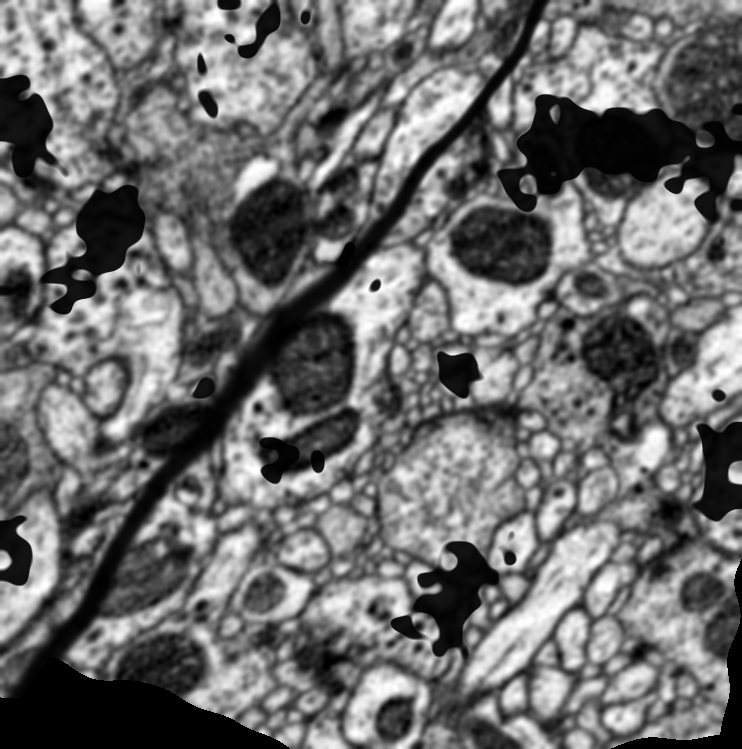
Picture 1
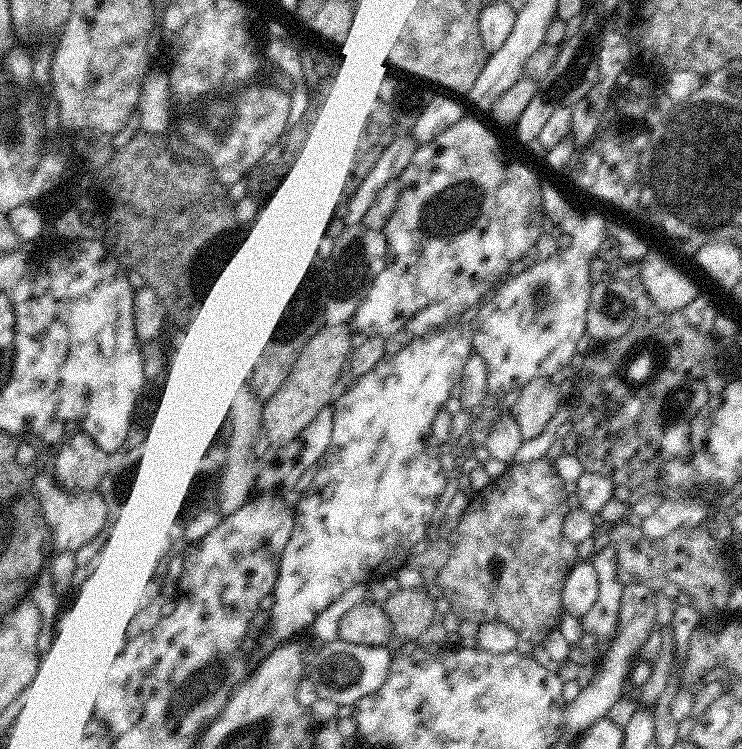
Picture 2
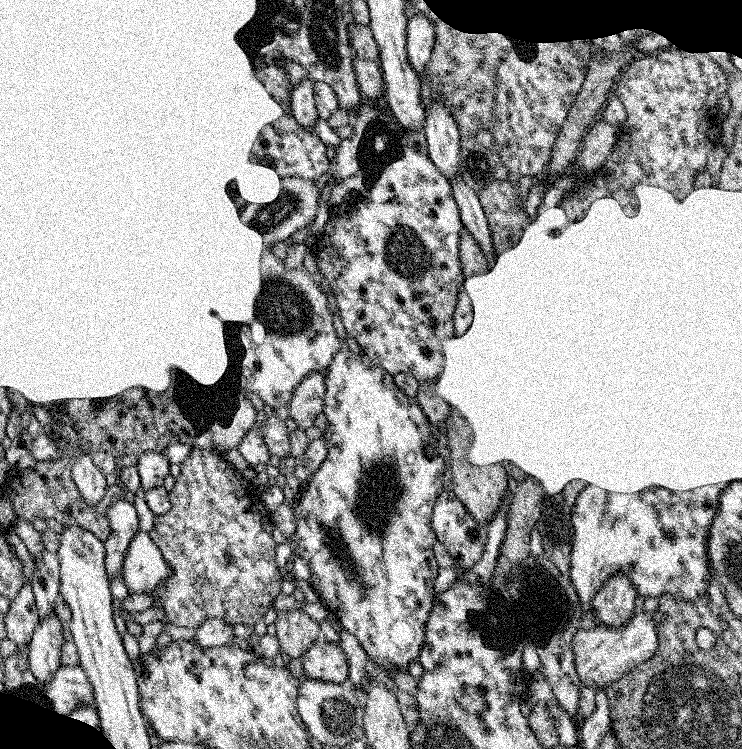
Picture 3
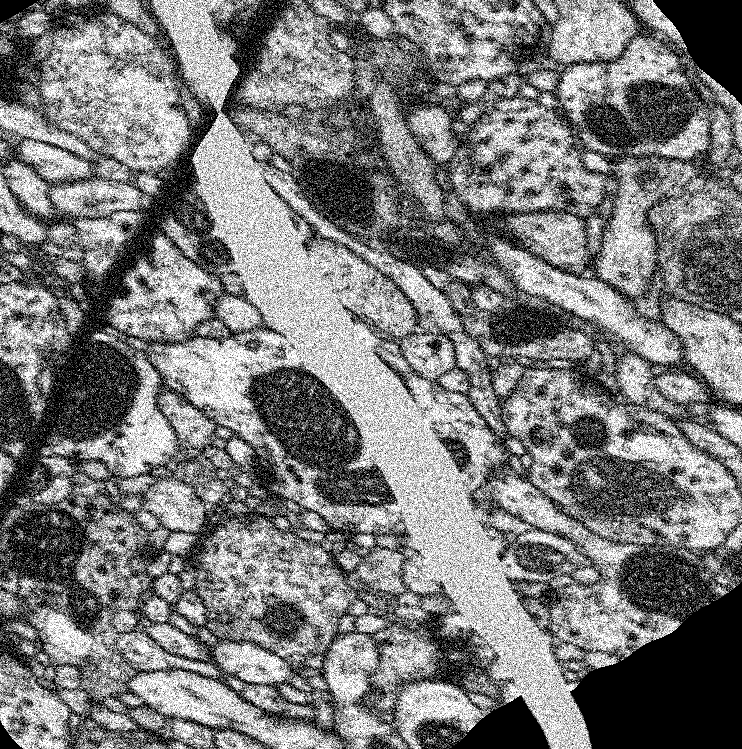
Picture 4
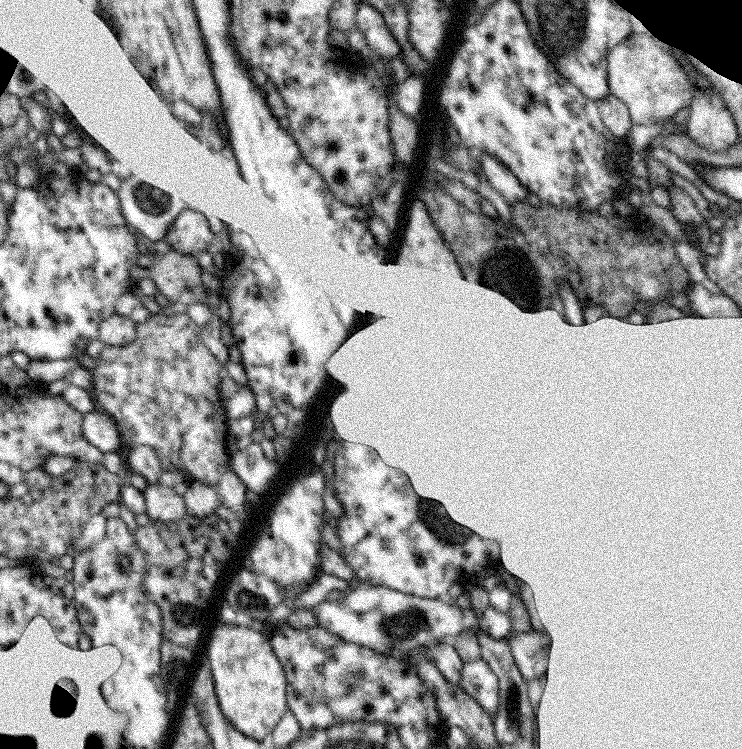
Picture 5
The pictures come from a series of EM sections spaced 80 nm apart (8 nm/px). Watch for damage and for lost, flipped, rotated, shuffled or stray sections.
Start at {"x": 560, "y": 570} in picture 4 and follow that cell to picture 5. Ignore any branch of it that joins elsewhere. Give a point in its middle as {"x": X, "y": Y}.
{"x": 151, "y": 202}

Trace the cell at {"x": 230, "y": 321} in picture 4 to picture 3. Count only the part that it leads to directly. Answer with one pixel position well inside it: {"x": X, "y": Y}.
{"x": 432, "y": 403}

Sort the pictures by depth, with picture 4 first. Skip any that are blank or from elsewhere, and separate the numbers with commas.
4, 1, 3, 2, 5

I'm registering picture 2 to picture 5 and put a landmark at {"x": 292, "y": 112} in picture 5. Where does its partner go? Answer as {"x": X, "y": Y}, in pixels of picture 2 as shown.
{"x": 243, "y": 603}

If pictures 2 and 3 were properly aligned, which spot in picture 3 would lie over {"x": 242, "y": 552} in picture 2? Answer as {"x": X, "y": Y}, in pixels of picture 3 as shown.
{"x": 470, "y": 636}

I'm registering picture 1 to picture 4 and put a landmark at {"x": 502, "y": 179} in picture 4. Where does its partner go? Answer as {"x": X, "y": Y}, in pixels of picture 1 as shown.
{"x": 124, "y": 295}

